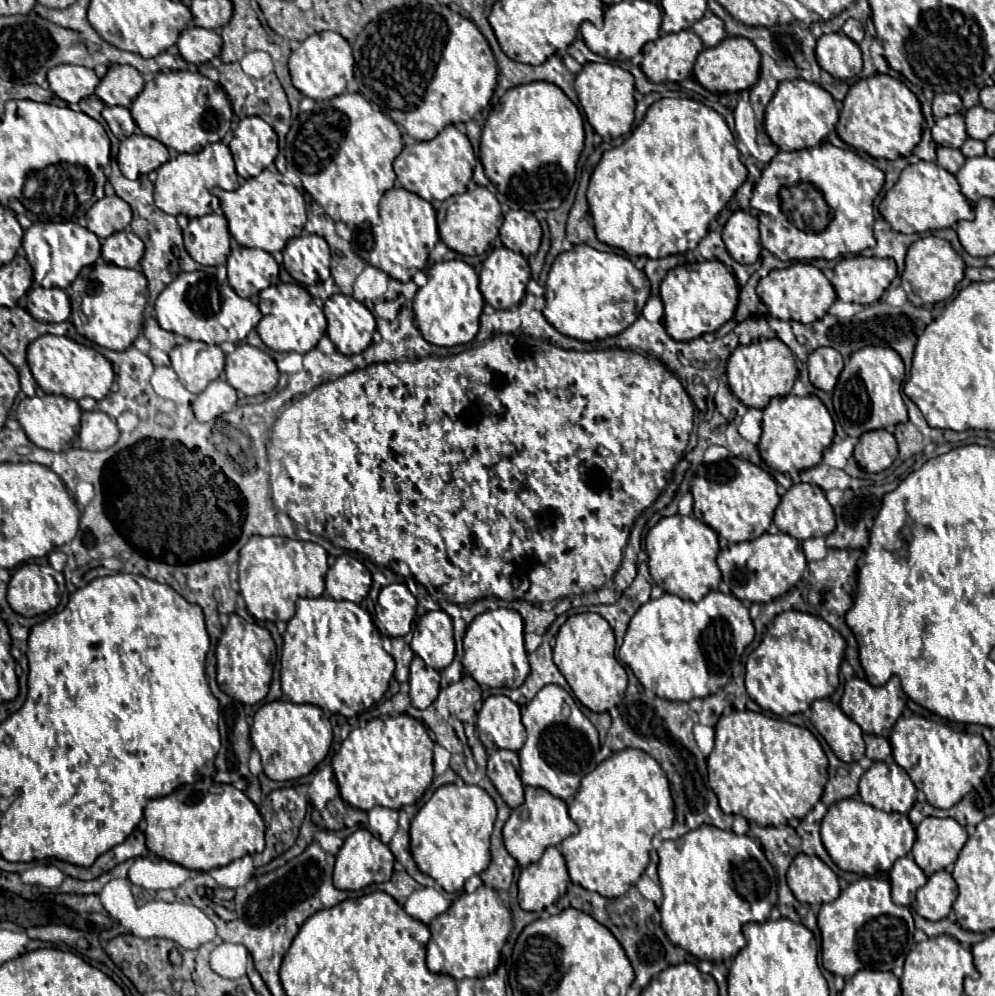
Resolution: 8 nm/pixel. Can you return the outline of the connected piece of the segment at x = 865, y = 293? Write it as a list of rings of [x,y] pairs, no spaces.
[[[851,256],[837,262],[833,268],[833,288],[843,302],[873,304],[881,300],[897,276],[893,258],[877,256]]]

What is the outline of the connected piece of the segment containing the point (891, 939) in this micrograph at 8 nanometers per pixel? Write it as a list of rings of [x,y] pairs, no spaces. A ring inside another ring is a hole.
[[[859,878],[841,890],[839,898],[823,904],[817,914],[821,930],[823,966],[843,978],[851,978],[859,970],[899,970],[913,946],[913,916],[907,906],[891,900],[891,884],[881,878]]]

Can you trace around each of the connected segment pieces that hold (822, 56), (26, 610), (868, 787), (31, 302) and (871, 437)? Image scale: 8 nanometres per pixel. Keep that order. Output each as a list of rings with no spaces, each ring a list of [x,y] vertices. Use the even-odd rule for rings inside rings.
[[[841,32],[823,34],[817,40],[817,62],[823,70],[827,70],[833,78],[847,80],[861,72],[861,50],[859,46]]]
[[[29,562],[19,566],[7,586],[9,606],[27,618],[55,610],[64,591],[63,585],[58,585],[55,578],[64,577],[49,565]]]
[[[873,762],[859,782],[861,800],[885,812],[909,812],[915,794],[915,784],[895,762]]]
[[[33,284],[27,290],[27,312],[39,322],[65,322],[71,314],[69,296],[61,288],[45,290]]]
[[[887,430],[865,432],[855,444],[855,460],[867,472],[883,472],[897,458],[897,440]]]

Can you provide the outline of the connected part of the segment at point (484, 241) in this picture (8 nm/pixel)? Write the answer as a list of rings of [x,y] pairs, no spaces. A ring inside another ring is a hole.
[[[469,186],[467,192],[457,194],[447,198],[441,208],[437,210],[437,226],[439,226],[439,236],[441,240],[455,252],[465,254],[465,256],[475,256],[487,251],[501,228],[503,214],[501,206],[485,186]]]

